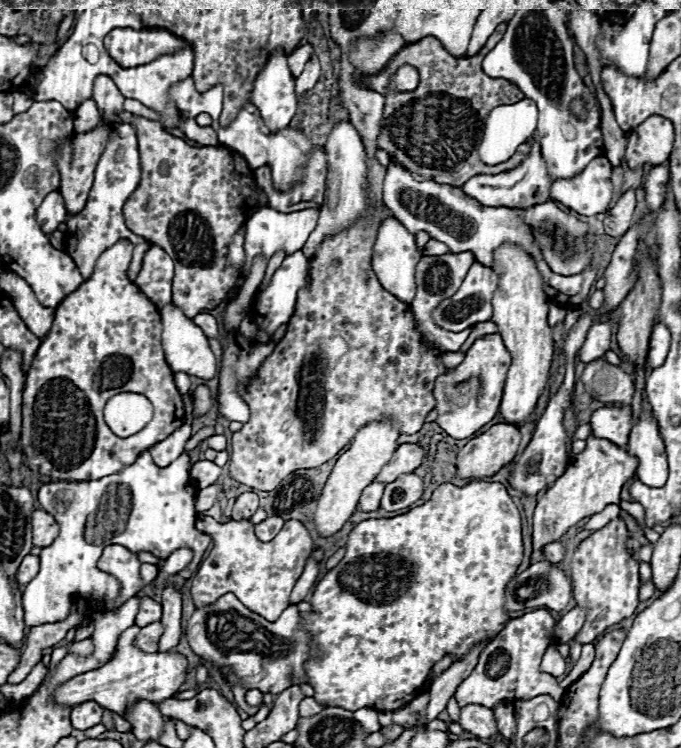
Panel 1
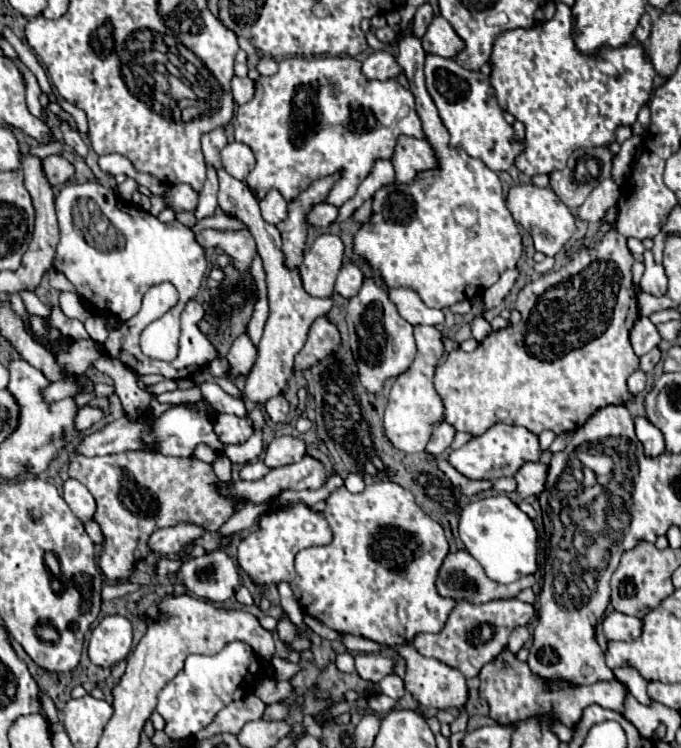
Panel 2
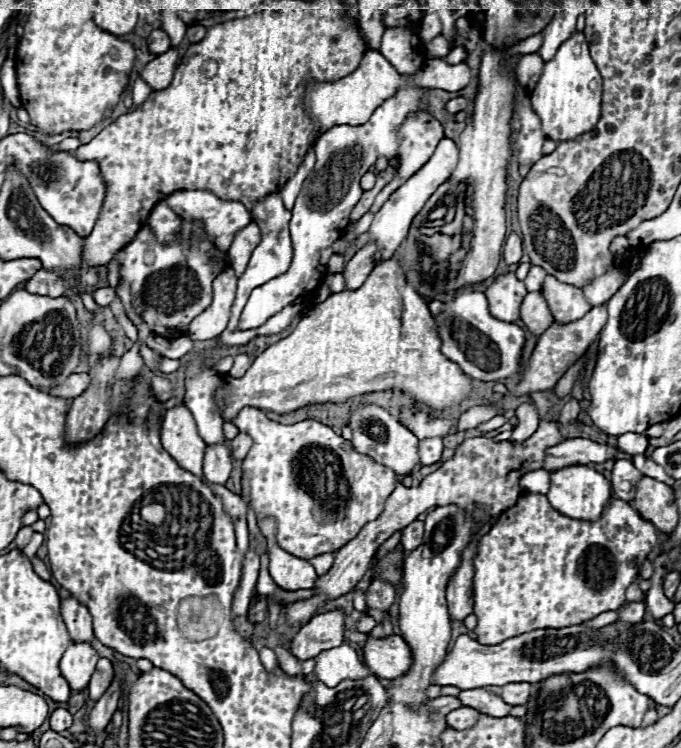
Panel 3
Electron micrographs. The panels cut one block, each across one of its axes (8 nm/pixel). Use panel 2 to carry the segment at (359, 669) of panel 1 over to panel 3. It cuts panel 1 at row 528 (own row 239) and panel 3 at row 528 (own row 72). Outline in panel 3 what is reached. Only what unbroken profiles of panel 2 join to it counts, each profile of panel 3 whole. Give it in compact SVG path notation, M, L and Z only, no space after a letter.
M416 520L412 524L408 524L404 530L402 530L402 540L400 544L410 552L414 548L418 548L422 544L422 534L424 534L424 522Z

